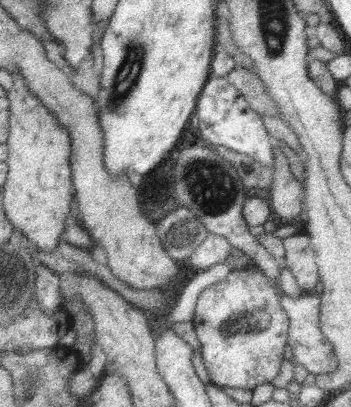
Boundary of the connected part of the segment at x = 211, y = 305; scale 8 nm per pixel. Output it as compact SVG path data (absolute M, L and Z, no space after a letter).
M255 267L229 273L223 281L213 283L199 295L193 313L193 329L201 343L201 359L209 381L215 387L253 391L279 375L289 331L289 319L279 299L277 283L265 279Z

